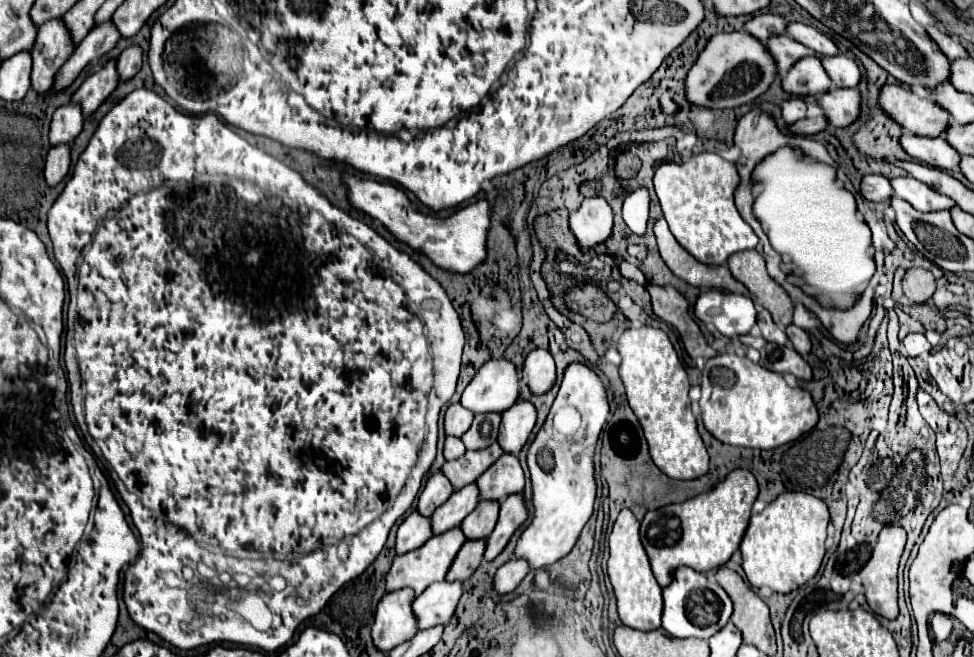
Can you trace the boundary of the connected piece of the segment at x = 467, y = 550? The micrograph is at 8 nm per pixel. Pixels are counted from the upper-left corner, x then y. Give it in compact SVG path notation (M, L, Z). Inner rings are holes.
M467 540L465 546L459 550L453 566L449 568L447 580L467 580L481 564L485 554L485 540Z

